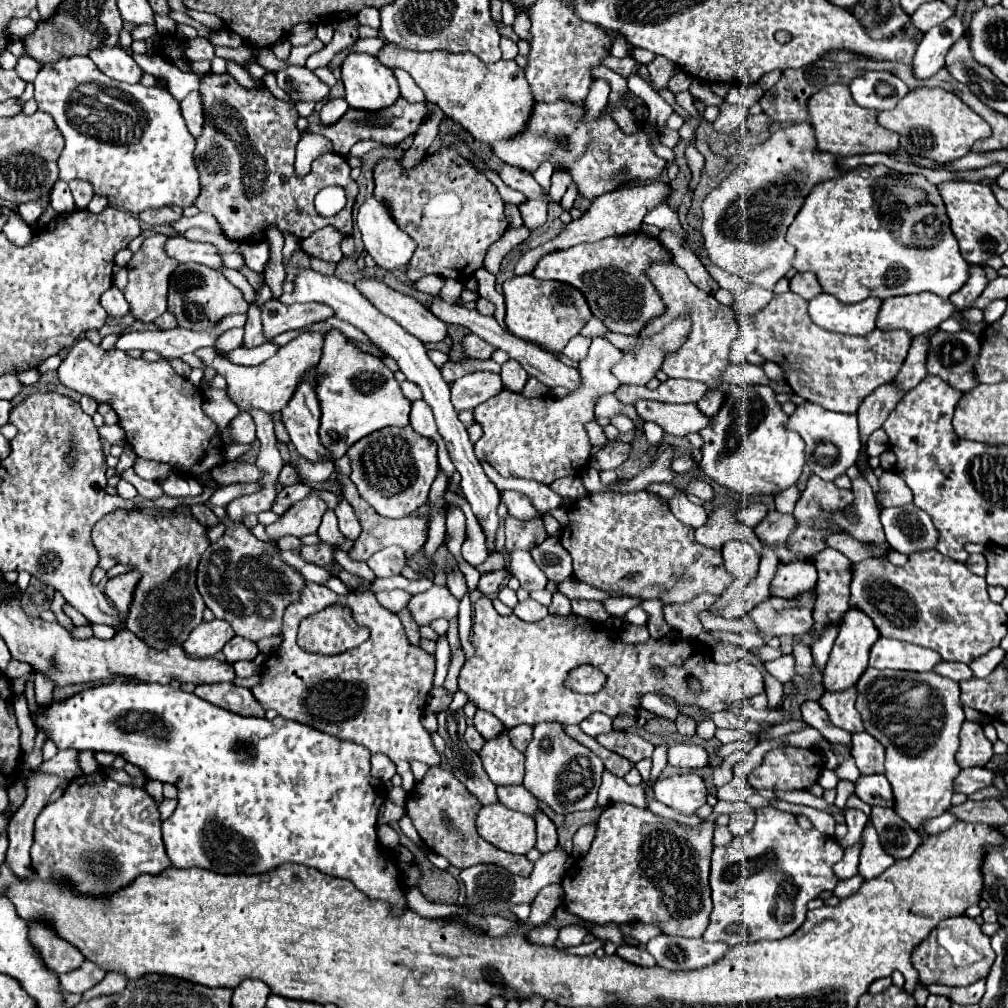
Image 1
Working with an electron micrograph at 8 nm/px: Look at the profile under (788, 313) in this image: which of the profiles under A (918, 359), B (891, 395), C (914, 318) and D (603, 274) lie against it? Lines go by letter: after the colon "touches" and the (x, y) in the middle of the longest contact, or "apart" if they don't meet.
A: touches (903, 360)
B: touches (871, 394)
C: touches (896, 329)
D: apart

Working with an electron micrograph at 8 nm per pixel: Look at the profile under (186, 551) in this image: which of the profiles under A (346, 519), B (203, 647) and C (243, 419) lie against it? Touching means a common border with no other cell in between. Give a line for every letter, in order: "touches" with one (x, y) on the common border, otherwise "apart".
A: apart
B: touches (191, 631)
C: apart

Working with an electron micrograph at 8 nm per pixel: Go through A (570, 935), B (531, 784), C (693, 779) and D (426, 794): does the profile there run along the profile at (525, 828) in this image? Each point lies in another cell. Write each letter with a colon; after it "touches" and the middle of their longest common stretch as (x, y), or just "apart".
A: apart
B: apart
C: apart
D: touches (492, 843)

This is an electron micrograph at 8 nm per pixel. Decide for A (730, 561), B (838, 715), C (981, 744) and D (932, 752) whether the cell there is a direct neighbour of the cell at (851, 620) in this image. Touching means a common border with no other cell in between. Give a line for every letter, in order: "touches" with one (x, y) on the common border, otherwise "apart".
A: apart
B: touches (840, 690)
C: apart
D: touches (859, 676)

